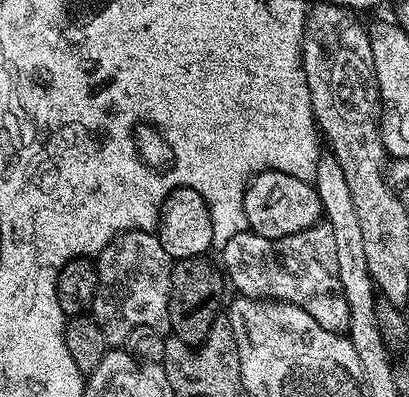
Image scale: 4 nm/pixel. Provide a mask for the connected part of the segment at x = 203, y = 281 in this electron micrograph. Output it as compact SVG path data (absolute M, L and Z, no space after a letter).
M193 256L173 261L170 269L170 297L168 298L168 318L170 319L168 328L169 331L174 331L171 332L173 339L197 346L204 342L204 338L208 338L208 330L212 330L214 320L220 315L221 308L218 307L222 304L222 280L224 284L224 276L219 265L215 261L214 264L206 256Z

